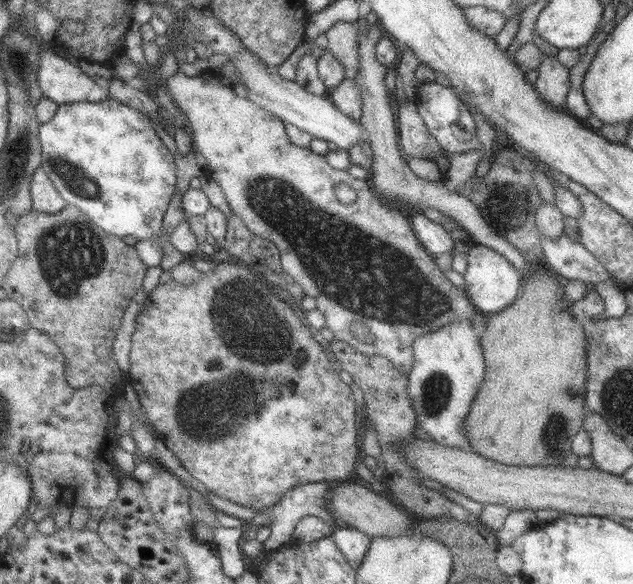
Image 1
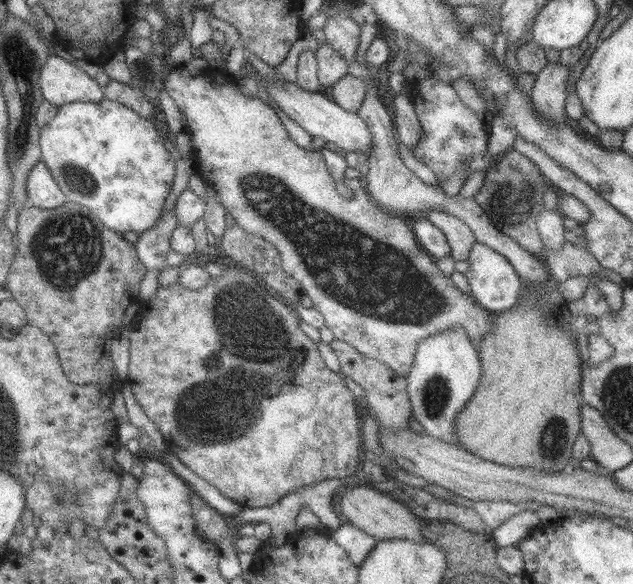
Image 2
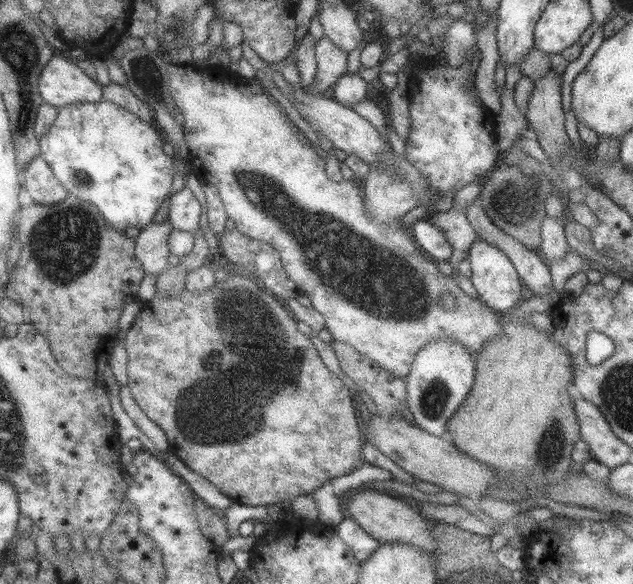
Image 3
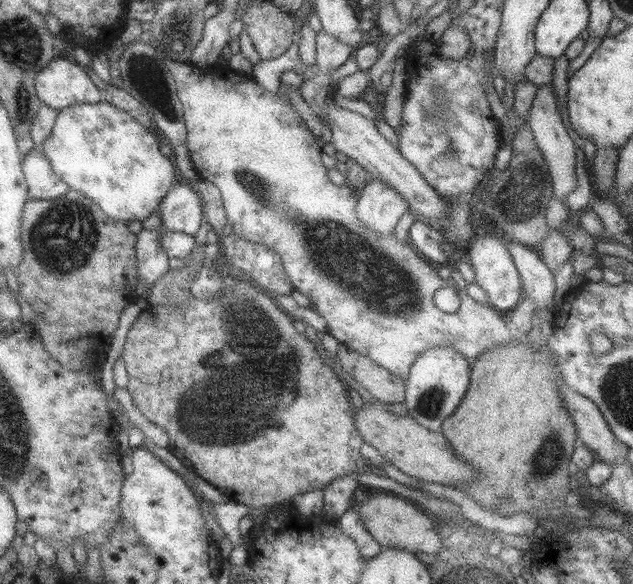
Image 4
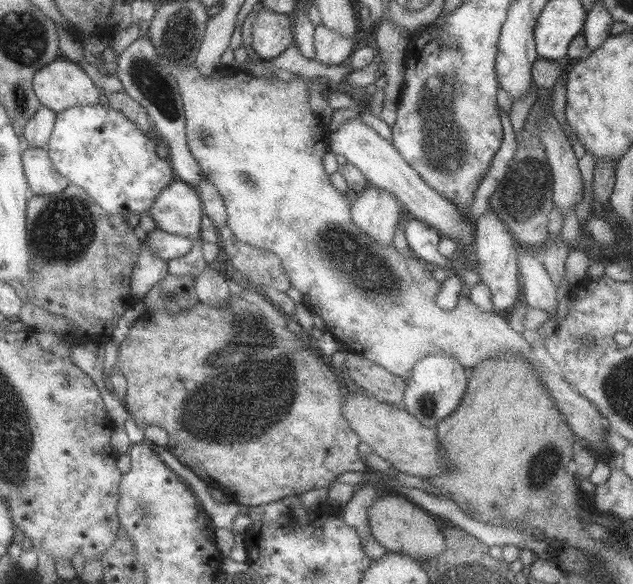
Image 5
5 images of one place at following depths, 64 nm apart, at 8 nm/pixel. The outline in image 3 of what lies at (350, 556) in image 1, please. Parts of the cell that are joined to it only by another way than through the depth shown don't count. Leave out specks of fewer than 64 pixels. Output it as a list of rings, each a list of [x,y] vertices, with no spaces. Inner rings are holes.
[[[345,515],[334,527],[336,535],[346,544],[353,552],[355,560],[363,563],[378,547],[378,542],[367,534],[353,517]]]

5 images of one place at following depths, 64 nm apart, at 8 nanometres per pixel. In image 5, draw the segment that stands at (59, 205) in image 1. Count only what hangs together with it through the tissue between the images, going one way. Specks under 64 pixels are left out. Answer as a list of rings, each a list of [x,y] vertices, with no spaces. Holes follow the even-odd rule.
[[[27,147],[21,154],[24,175],[33,195],[54,195],[68,185],[53,166],[45,149]]]

